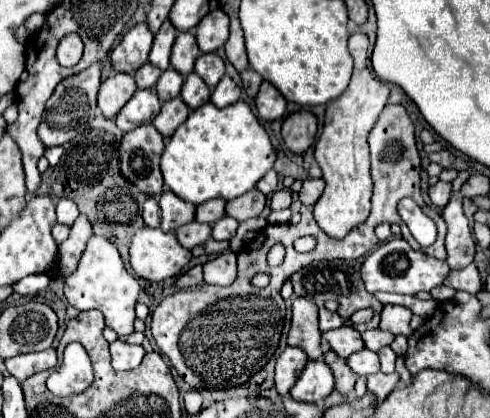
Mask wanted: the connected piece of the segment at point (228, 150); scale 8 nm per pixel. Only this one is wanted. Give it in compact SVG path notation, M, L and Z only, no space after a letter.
M237 101L225 109L205 103L191 111L189 119L169 139L161 155L161 173L165 185L177 197L201 205L215 197L229 201L247 193L273 167L273 163L275 149L269 135L245 101Z

